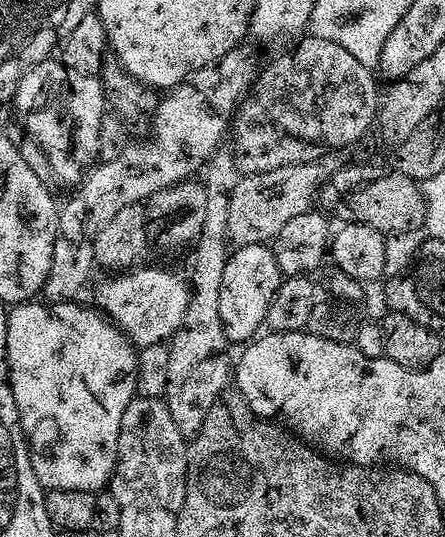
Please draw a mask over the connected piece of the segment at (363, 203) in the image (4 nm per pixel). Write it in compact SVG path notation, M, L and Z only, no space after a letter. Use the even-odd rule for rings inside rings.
M340 165L339 171L320 186L318 205L332 219L340 218L340 223L365 224L369 228L377 228L377 232L385 236L403 236L414 226L415 229L422 227L427 216L427 203L423 201L420 183L387 166Z

